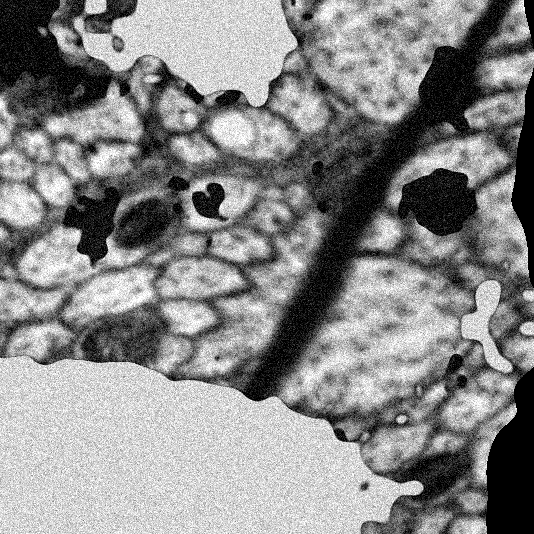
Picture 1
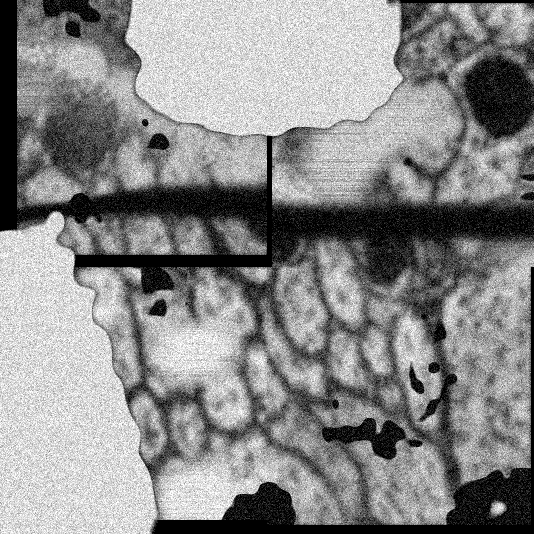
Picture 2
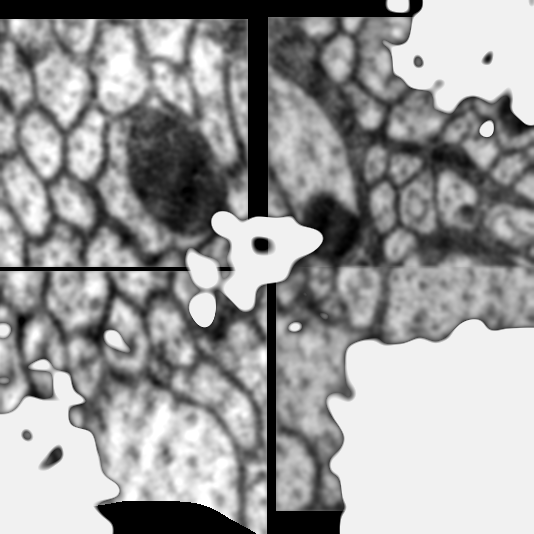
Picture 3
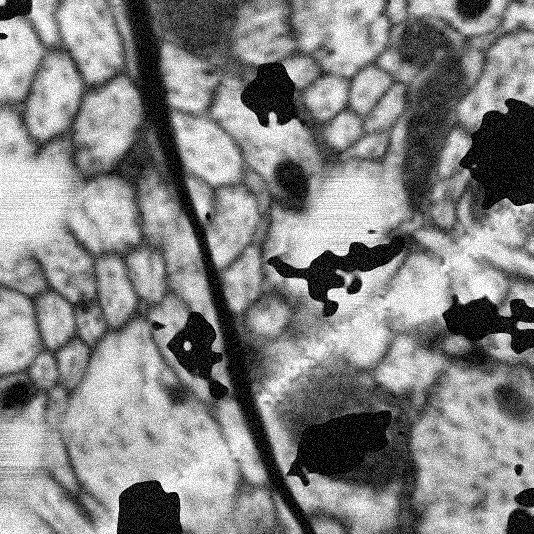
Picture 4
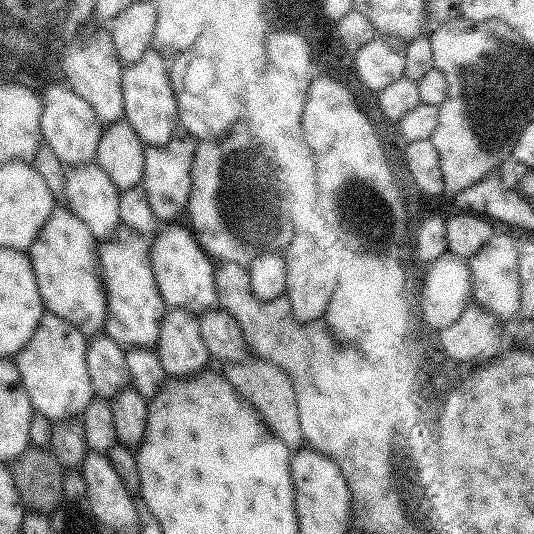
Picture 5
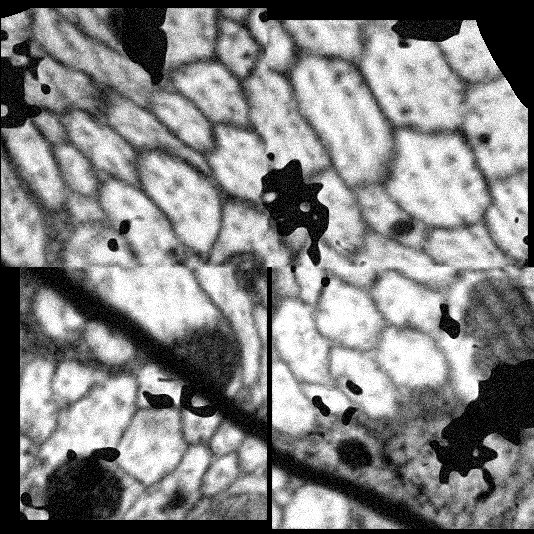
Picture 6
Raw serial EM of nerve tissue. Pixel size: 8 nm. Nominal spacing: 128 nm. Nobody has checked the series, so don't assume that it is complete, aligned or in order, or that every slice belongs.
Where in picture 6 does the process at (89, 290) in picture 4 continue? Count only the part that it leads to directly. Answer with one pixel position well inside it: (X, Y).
(290, 152)

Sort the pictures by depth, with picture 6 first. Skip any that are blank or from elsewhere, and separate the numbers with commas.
6, 2, 3, 5, 1, 4

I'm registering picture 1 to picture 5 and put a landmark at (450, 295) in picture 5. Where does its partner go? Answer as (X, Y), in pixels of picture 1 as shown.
(243, 124)

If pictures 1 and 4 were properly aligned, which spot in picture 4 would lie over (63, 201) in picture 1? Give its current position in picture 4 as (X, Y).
(329, 130)

